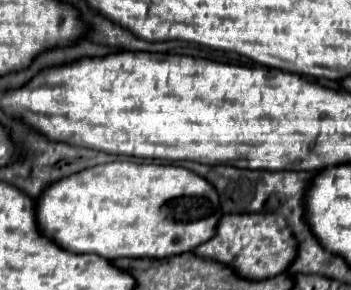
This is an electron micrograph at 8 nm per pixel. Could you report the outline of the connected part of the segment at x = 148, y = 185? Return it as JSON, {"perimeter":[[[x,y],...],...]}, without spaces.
{"perimeter":[[[112,162],[86,168],[50,184],[36,202],[36,220],[44,236],[76,254],[98,254],[102,258],[168,258],[184,254],[210,240],[222,218],[216,188],[202,176],[174,164]]]}

